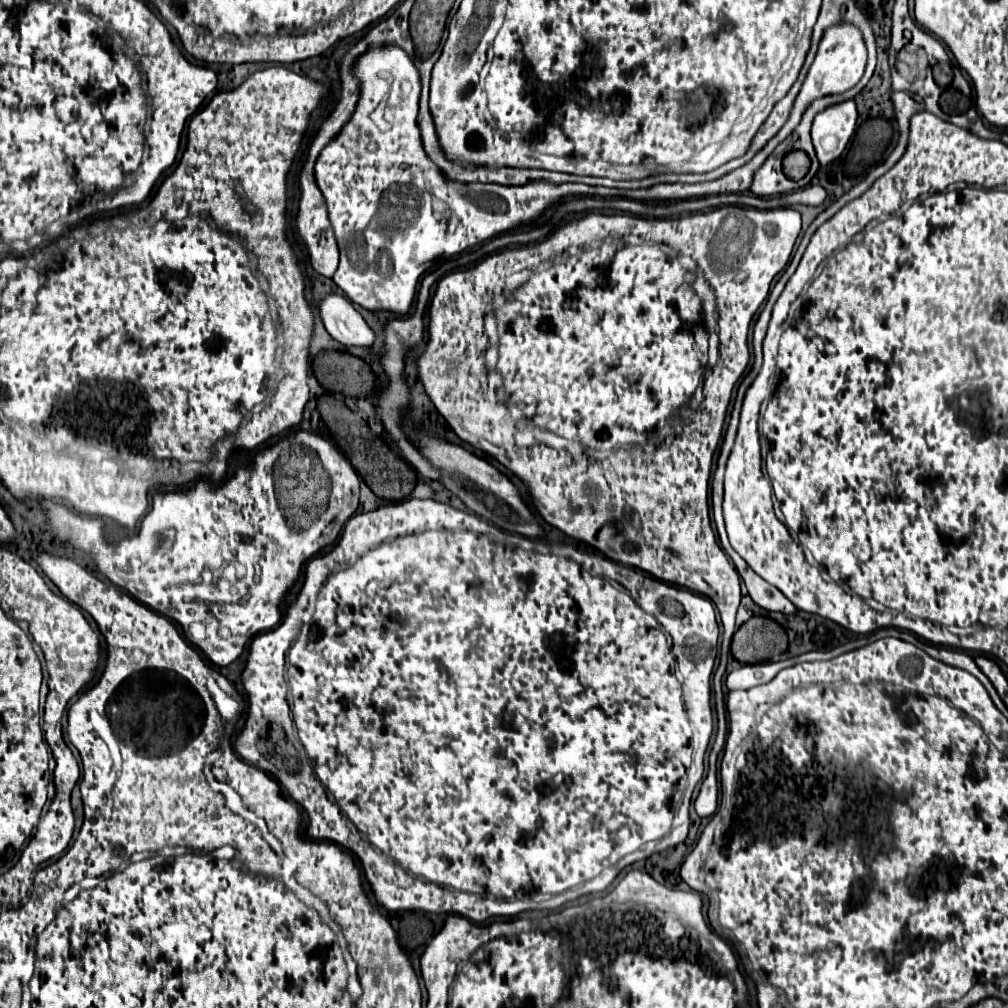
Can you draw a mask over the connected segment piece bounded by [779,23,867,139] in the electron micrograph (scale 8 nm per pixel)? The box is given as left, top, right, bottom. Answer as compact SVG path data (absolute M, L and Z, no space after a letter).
M839 23L839 25L829 27L825 31L821 43L819 43L817 57L815 57L815 61L813 61L813 65L811 65L811 69L807 73L807 79L805 79L805 83L801 87L801 93L795 99L791 117L785 123L785 127L779 131L781 139L785 139L785 137L789 137L793 133L793 127L797 127L797 123L801 121L803 111L815 99L821 99L825 95L839 95L839 93L845 93L851 87L855 87L859 83L859 79L863 77L863 73L865 73L865 63L867 63L867 49L865 49L861 31L857 27L853 27L853 25L849 25L849 23Z

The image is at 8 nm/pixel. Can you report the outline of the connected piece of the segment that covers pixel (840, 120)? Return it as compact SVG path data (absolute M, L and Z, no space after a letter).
M853 101L831 105L819 113L811 127L813 145L821 165L833 163L839 159L853 137L857 127L857 107Z

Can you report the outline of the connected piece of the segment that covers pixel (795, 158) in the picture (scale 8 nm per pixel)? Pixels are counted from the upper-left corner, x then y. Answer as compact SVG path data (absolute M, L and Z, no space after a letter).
M791 151L783 159L783 173L793 181L803 179L807 175L809 167L811 167L811 159L803 151Z

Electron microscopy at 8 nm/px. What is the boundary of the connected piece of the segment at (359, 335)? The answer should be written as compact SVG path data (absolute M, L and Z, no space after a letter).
M325 295L319 303L319 311L329 335L345 347L373 347L375 333L355 311L353 303L341 295Z

